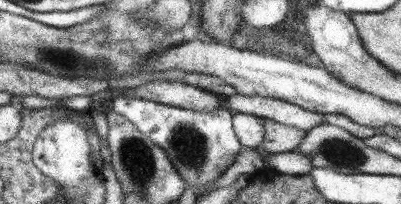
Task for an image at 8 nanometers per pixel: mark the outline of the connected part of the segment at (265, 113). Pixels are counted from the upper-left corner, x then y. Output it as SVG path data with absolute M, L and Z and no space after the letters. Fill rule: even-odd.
M234 94L223 97L224 105L230 112L240 112L308 132L322 124L322 114L317 114L294 106L285 100L258 97L257 95Z

